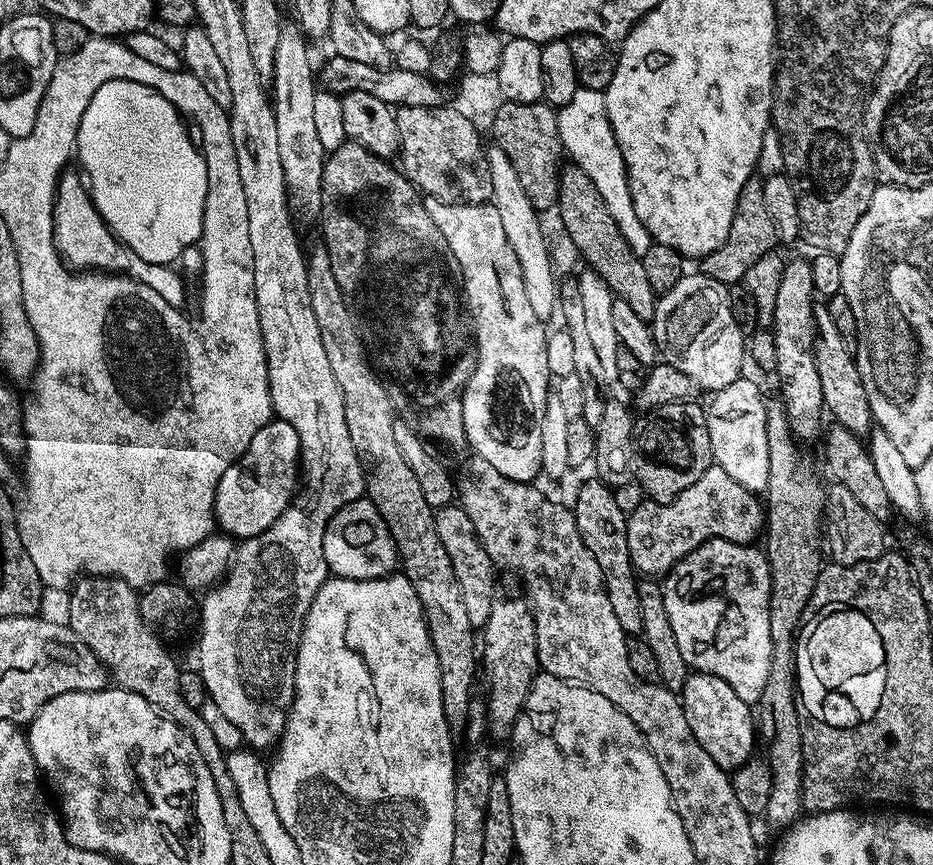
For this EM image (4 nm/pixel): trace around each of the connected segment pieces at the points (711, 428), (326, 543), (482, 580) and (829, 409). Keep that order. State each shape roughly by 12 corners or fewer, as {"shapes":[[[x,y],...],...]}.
{"shapes":[[[741,378],[706,404],[712,459],[738,486],[768,486],[768,404]],[[367,498],[326,526],[329,573],[382,578],[398,568],[382,514]],[[464,508],[435,513],[473,629],[490,618],[497,569]],[[817,303],[815,361],[827,415],[867,437],[874,427],[853,349]]]}

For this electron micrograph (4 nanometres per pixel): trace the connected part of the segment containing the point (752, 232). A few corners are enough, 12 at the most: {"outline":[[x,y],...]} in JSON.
{"outline":[[763,183],[738,194],[730,234],[699,271],[739,285],[777,247]]}

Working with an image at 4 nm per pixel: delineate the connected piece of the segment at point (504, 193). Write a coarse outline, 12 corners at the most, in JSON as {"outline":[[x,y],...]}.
{"outline":[[487,149],[490,200],[520,263],[526,299],[548,318],[558,277],[541,217],[504,151]]}

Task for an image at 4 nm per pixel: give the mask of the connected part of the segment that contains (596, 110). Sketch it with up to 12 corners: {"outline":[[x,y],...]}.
{"outline":[[604,92],[559,109],[560,146],[602,194],[630,250],[654,241],[634,210]]}

